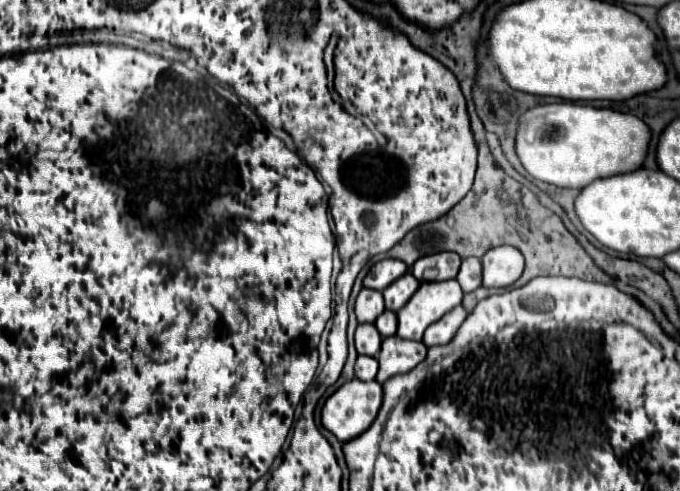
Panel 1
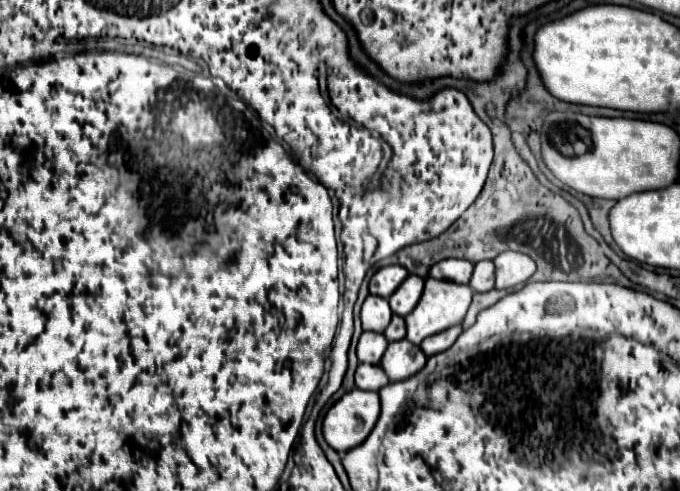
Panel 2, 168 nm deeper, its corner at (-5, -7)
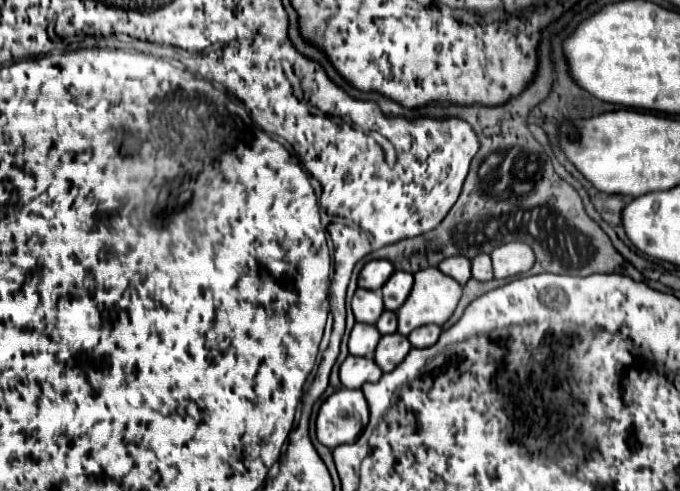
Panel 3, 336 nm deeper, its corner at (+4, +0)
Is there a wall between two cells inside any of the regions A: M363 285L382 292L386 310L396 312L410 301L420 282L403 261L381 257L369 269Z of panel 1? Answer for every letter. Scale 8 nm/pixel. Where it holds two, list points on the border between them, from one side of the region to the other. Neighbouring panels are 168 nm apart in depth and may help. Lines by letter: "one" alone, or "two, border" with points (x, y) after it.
A: two, border (408, 268), (395, 279), (382, 292)

